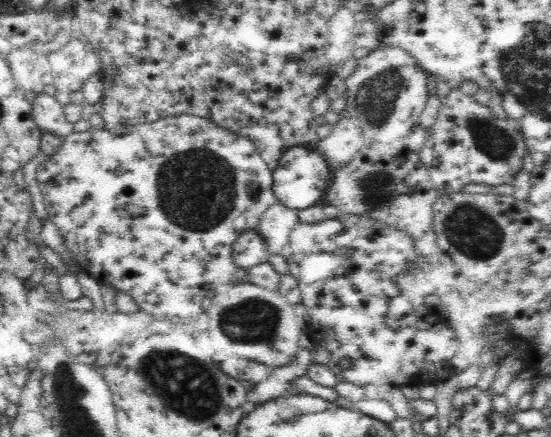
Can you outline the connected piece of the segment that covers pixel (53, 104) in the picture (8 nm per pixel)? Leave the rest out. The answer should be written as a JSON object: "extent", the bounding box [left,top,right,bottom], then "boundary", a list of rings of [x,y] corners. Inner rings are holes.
{"extent":[32,90,72,139],"boundary":[[[47,90],[38,93],[32,102],[34,121],[43,133],[53,133],[62,139],[72,133],[72,123],[64,115],[62,104]]]}

